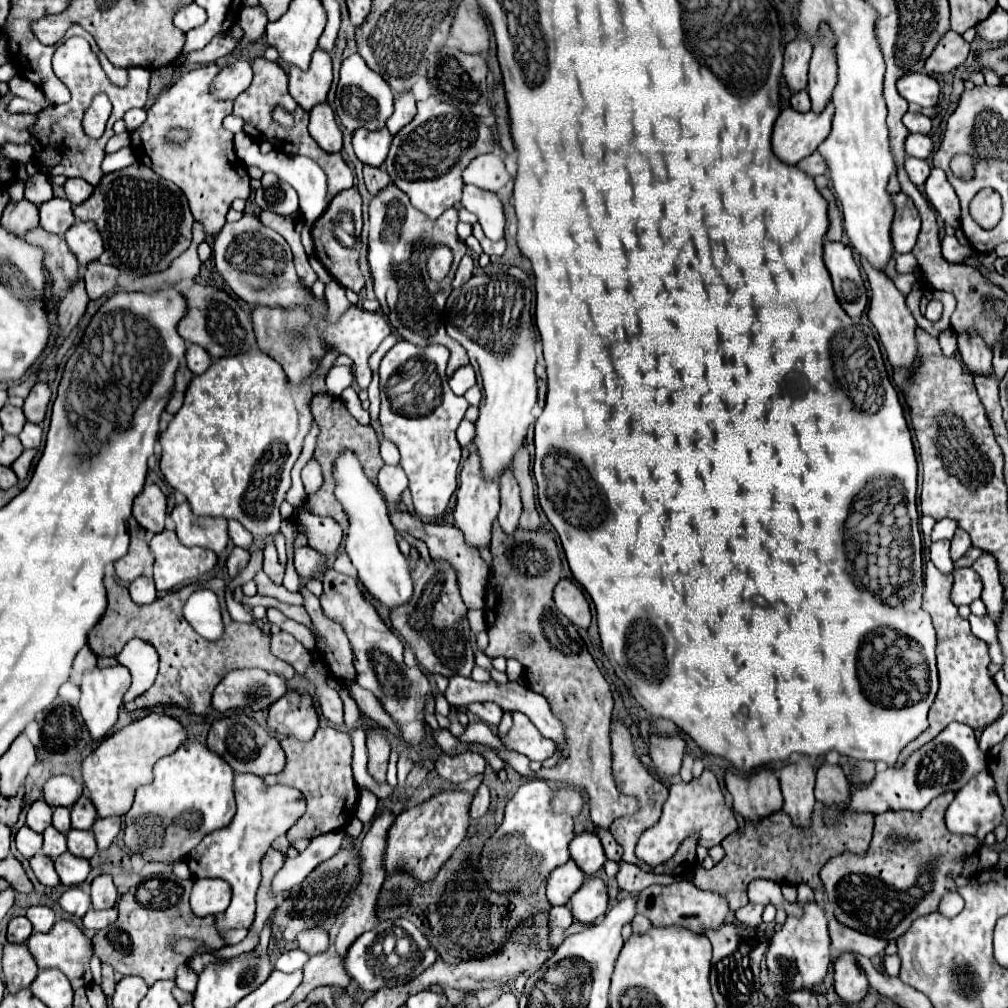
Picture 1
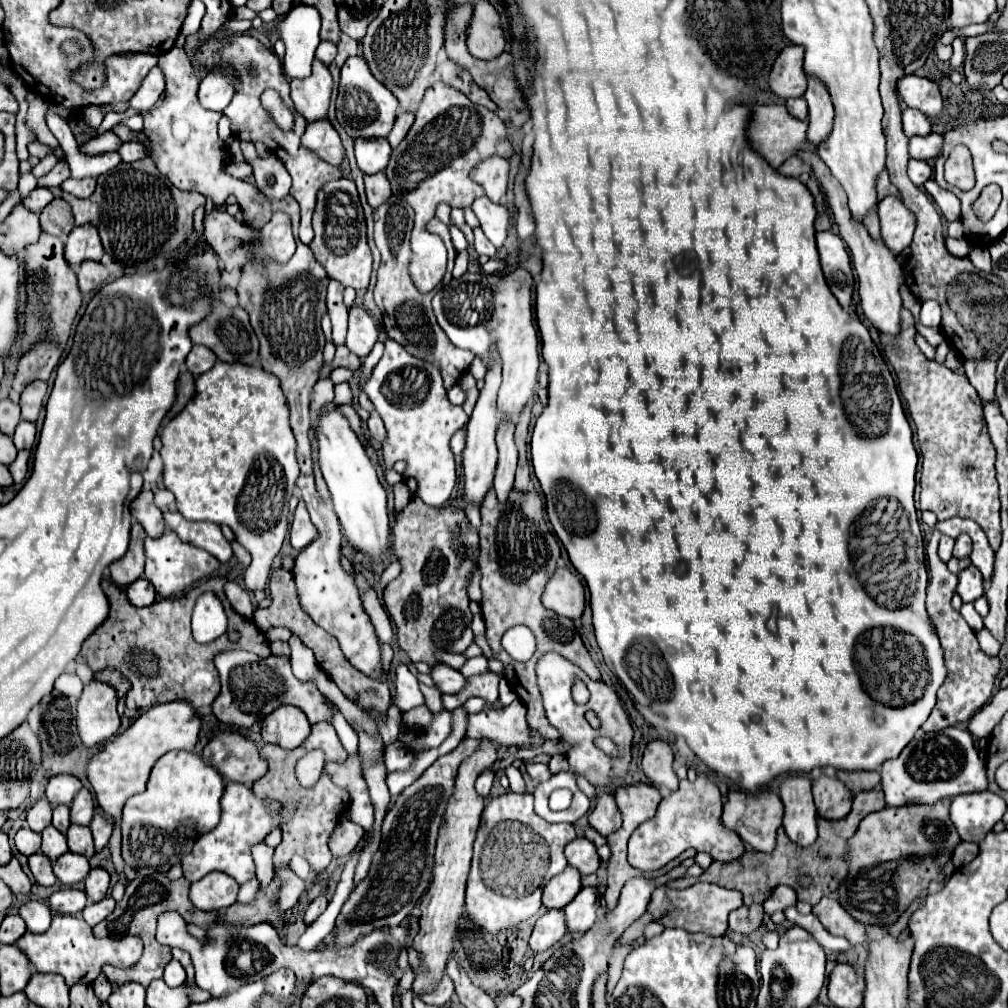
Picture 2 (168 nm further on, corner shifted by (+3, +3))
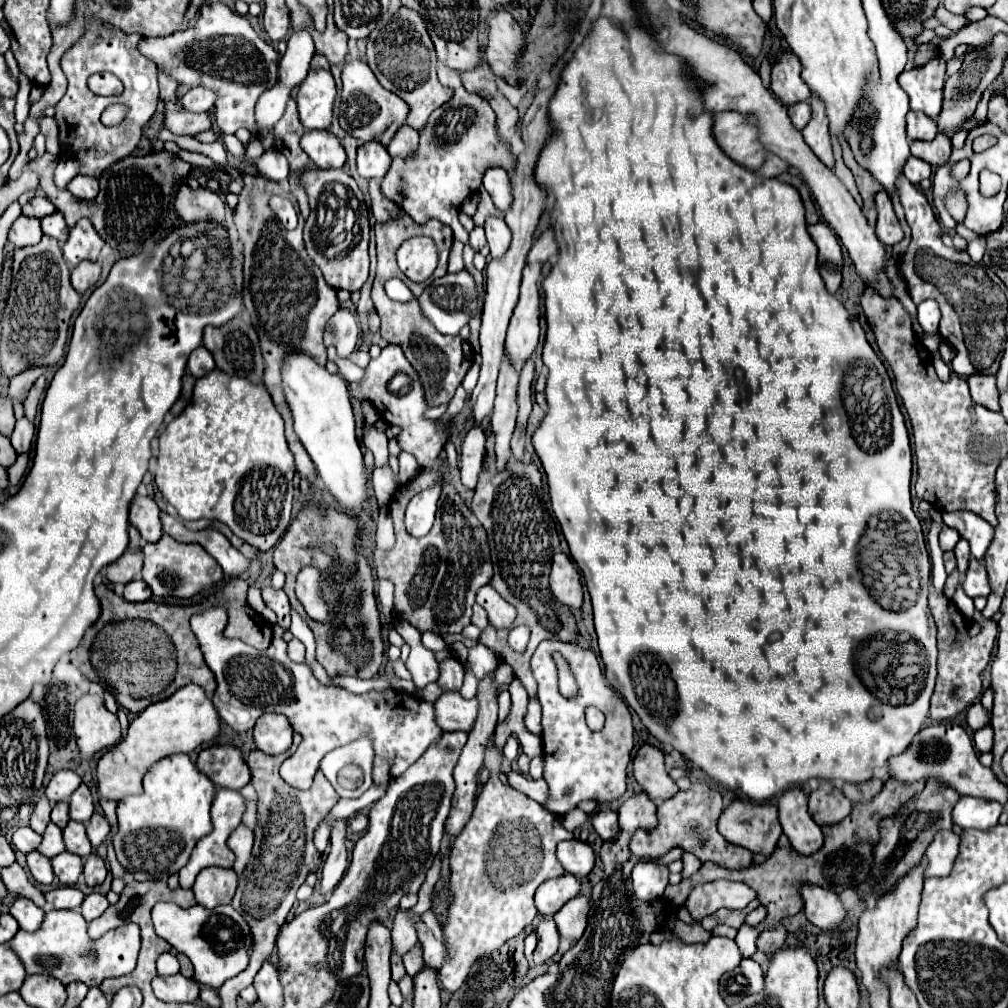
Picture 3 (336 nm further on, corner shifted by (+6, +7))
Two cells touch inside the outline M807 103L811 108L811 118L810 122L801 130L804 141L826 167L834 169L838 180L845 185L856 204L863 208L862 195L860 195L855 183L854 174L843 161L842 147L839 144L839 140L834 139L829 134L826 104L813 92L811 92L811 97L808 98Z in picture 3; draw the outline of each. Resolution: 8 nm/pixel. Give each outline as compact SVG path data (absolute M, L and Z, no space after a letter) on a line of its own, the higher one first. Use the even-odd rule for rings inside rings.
M811 92L811 97L808 98L807 103L811 108L811 118L810 122L801 130L803 139L826 167L834 169L835 158L832 152L826 104L813 92Z
M831 137L831 145L833 150L833 156L835 158L834 171L836 177L838 177L838 180L841 181L843 185L845 185L846 189L848 189L848 192L851 193L850 195L853 196L854 201L856 201L856 204L863 208L862 195L860 195L859 189L855 183L856 180L854 179L854 174L852 174L852 171L848 169L848 166L846 166L843 161L842 147L839 144L839 140L834 139L834 137Z

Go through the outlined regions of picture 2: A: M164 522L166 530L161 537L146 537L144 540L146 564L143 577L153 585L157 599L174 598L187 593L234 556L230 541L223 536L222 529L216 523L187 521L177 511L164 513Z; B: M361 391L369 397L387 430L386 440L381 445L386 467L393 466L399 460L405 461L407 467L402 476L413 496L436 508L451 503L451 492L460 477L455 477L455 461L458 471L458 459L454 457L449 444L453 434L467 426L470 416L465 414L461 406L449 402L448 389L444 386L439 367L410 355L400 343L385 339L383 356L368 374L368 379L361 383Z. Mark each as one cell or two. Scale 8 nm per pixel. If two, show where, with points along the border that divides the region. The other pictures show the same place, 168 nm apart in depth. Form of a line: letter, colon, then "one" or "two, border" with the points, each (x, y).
A: two, border (166, 528), (170, 528), (185, 542), (207, 550), (221, 563)
B: one

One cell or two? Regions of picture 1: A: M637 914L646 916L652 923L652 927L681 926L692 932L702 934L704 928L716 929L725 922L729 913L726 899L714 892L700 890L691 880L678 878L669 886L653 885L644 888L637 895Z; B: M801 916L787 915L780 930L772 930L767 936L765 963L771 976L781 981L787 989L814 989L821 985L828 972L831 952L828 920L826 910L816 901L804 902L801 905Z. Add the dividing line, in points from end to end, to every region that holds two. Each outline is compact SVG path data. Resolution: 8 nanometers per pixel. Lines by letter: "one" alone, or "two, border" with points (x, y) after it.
A: one
B: one

